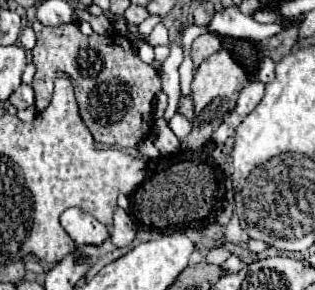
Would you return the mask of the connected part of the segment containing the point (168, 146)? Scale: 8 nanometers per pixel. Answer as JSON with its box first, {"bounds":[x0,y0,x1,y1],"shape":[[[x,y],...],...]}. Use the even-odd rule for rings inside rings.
{"bounds":[155,117,179,155],"shape":[[[159,117],[159,119],[155,121],[155,127],[157,127],[159,137],[161,137],[161,139],[157,139],[155,147],[161,151],[161,155],[177,153],[177,151],[179,151],[179,139],[175,137],[175,133],[171,133],[169,123],[167,123],[163,117]]]}

